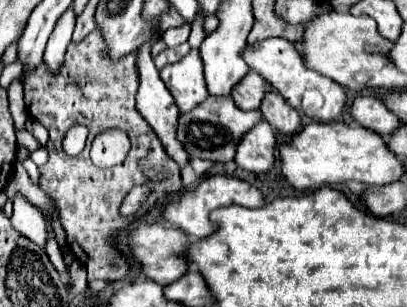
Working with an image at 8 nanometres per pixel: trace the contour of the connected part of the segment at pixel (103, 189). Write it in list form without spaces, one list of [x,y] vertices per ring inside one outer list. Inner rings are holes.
[[[95,29],[81,43],[71,43],[65,53],[63,69],[51,75],[45,63],[27,75],[25,83],[25,107],[33,119],[49,129],[49,161],[39,167],[39,187],[53,197],[59,207],[63,229],[67,231],[67,243],[71,255],[81,261],[89,273],[89,281],[119,281],[129,275],[129,265],[117,265],[117,251],[113,237],[127,227],[128,219],[119,215],[119,205],[133,185],[149,185],[151,201],[165,201],[181,191],[181,169],[165,153],[155,131],[135,109],[137,93],[137,67],[135,55],[129,53],[119,63],[105,57],[105,43]],[[73,125],[85,125],[89,139],[85,149],[77,157],[69,157],[63,151],[63,137]],[[107,129],[123,129],[131,139],[131,149],[121,165],[111,169],[99,169],[89,159],[91,141],[97,133]]]

